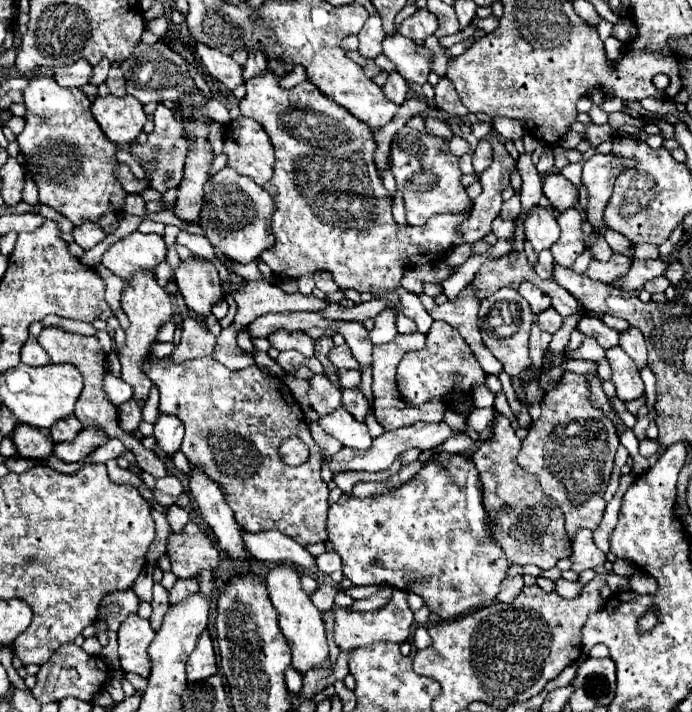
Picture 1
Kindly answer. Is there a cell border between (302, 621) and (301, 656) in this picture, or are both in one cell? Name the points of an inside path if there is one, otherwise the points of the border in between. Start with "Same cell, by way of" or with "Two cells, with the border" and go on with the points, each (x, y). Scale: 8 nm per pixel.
Same cell, by way of (303, 639)

